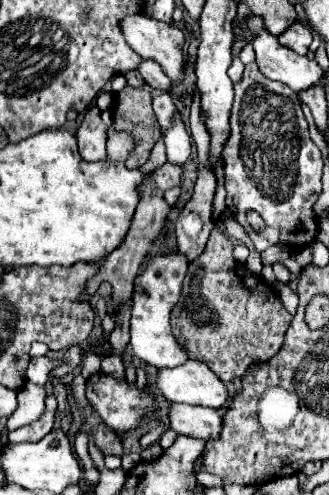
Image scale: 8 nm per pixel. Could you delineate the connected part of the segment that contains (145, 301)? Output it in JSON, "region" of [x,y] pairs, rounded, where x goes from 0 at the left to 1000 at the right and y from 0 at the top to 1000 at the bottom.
{"region":[[[547,505],[511,513],[456,517],[432,545],[407,566],[407,594],[401,594],[401,646],[395,646],[395,699],[419,723],[474,739],[547,739],[571,719],[559,719],[559,703],[535,695],[535,683],[517,667],[517,634],[547,606],[553,570],[571,549],[571,521]]]}

